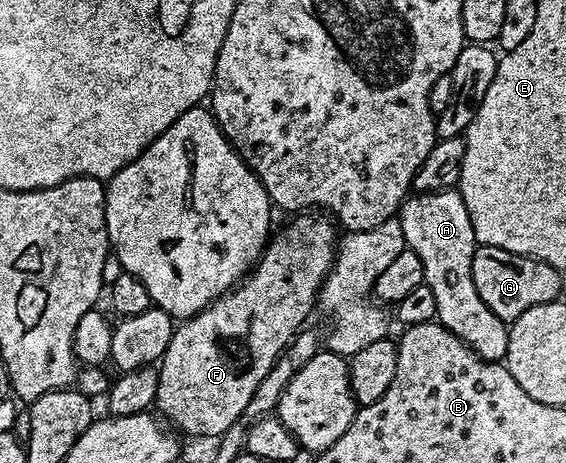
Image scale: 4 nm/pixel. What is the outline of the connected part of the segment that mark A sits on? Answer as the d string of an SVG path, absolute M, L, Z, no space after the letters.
M444 189L440 193L422 193L412 195L400 206L398 220L402 227L405 246L416 253L424 268L423 284L434 291L437 299L436 316L441 325L446 326L454 335L467 342L480 357L488 361L503 362L508 355L509 326L478 295L478 287L474 287L472 264L478 248L476 232L470 219L470 211L466 211L466 203L456 189Z

